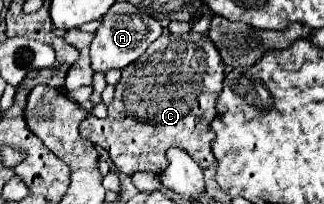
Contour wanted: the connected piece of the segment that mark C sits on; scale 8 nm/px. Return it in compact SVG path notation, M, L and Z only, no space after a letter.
M162 34L140 60L122 70L108 116L88 116L80 124L80 134L102 146L124 174L134 174L136 170L160 174L168 166L164 154L172 146L186 150L200 168L208 168L214 162L210 122L216 116L214 102L222 82L224 62L206 34Z

